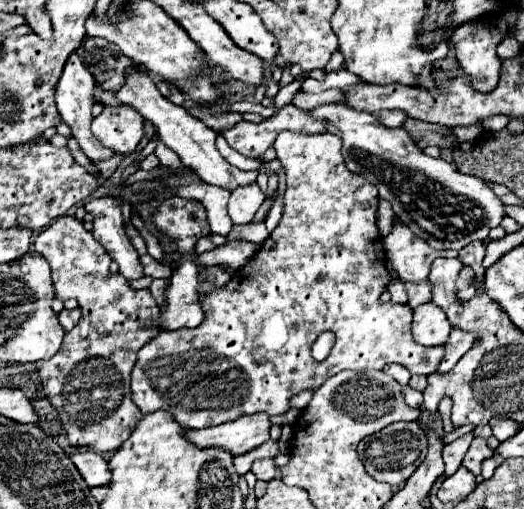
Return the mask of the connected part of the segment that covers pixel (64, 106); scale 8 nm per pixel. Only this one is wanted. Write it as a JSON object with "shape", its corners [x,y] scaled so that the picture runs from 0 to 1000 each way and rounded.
{"shape":[[[137,102],[130,110],[130,122],[122,130],[122,141],[115,149],[115,161],[107,169],[107,208],[111,208],[111,220],[118,228],[118,236],[134,248],[141,271],[149,275],[153,291],[160,295],[160,303],[176,314],[176,318],[198,318],[198,314],[210,314],[221,306],[218,295],[195,287],[183,267],[172,259],[172,228],[176,228],[176,208],[179,208],[179,196],[176,196],[176,181],[179,181],[179,153],[176,145],[164,138],[164,130],[156,126],[156,118],[149,114],[145,102]]]}

